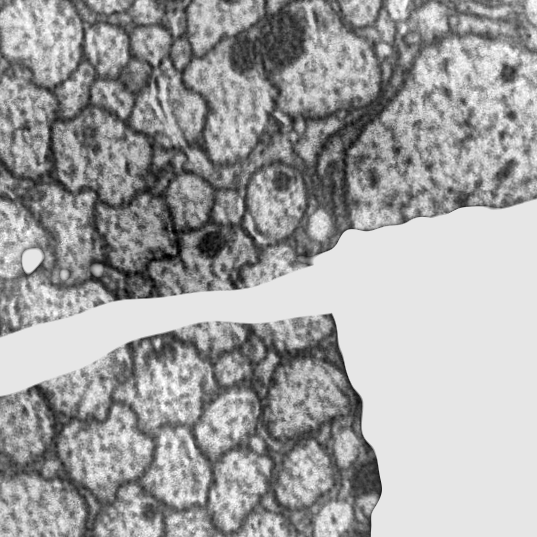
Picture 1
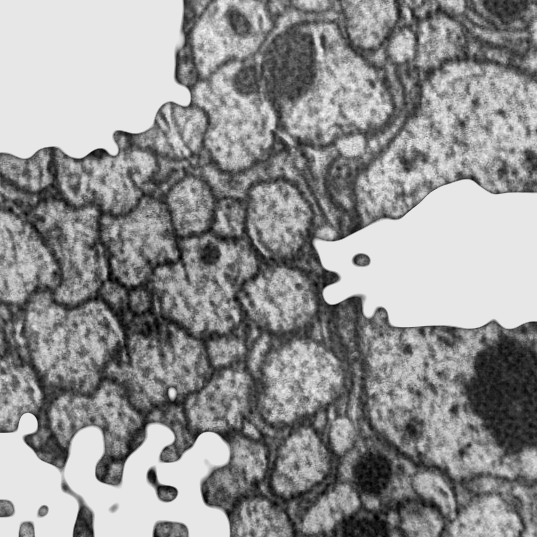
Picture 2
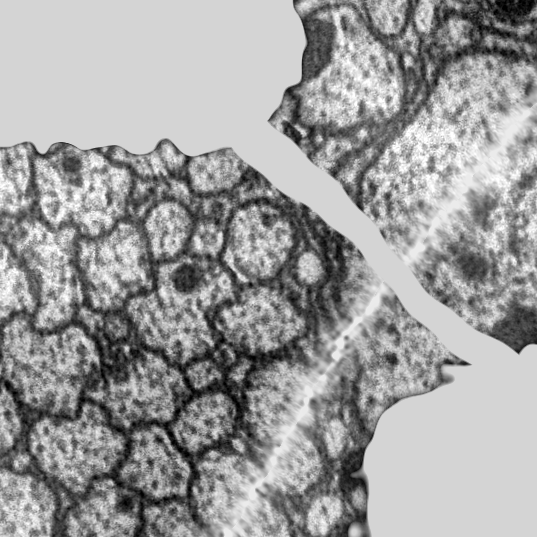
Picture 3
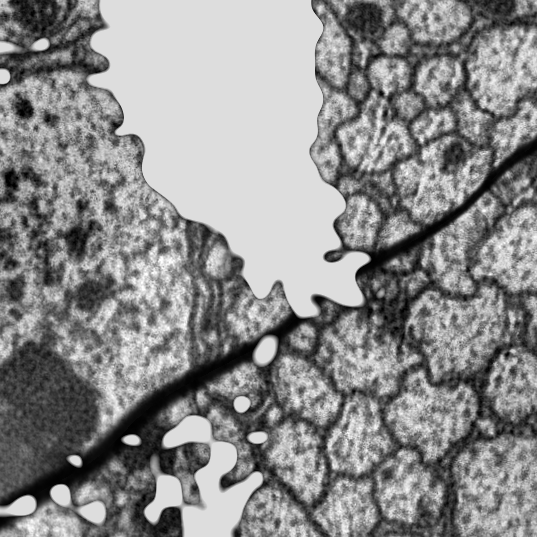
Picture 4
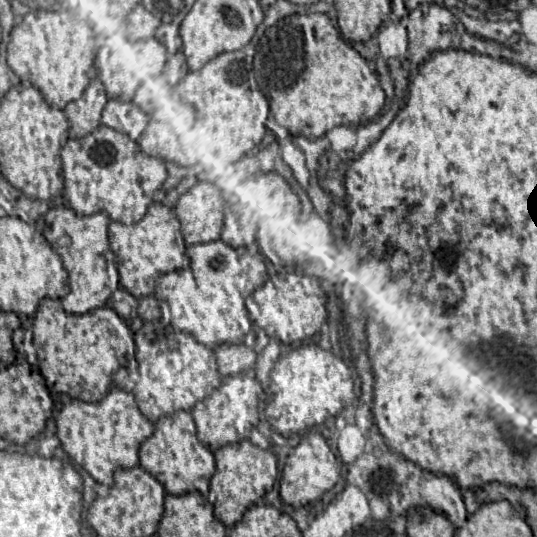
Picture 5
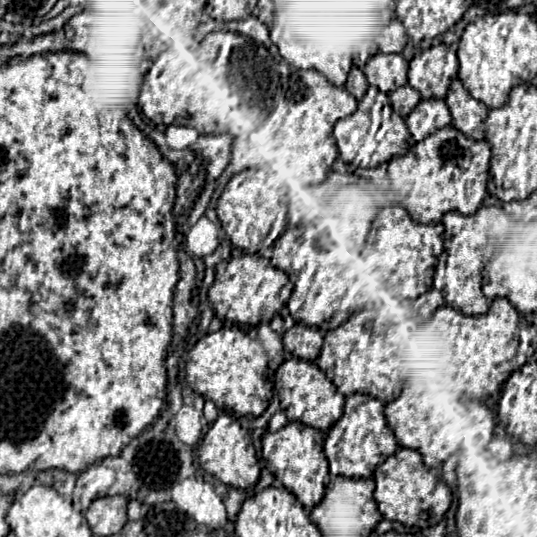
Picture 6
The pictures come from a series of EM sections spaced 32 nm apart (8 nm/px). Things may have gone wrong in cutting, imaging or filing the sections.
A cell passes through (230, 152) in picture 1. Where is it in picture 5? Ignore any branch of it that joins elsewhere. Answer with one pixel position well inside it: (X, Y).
(233, 109)

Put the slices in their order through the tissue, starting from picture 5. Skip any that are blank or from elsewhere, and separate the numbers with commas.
5, 2, 6, 4, 3, 1

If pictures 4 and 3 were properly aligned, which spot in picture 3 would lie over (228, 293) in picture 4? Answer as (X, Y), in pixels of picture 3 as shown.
(300, 298)

